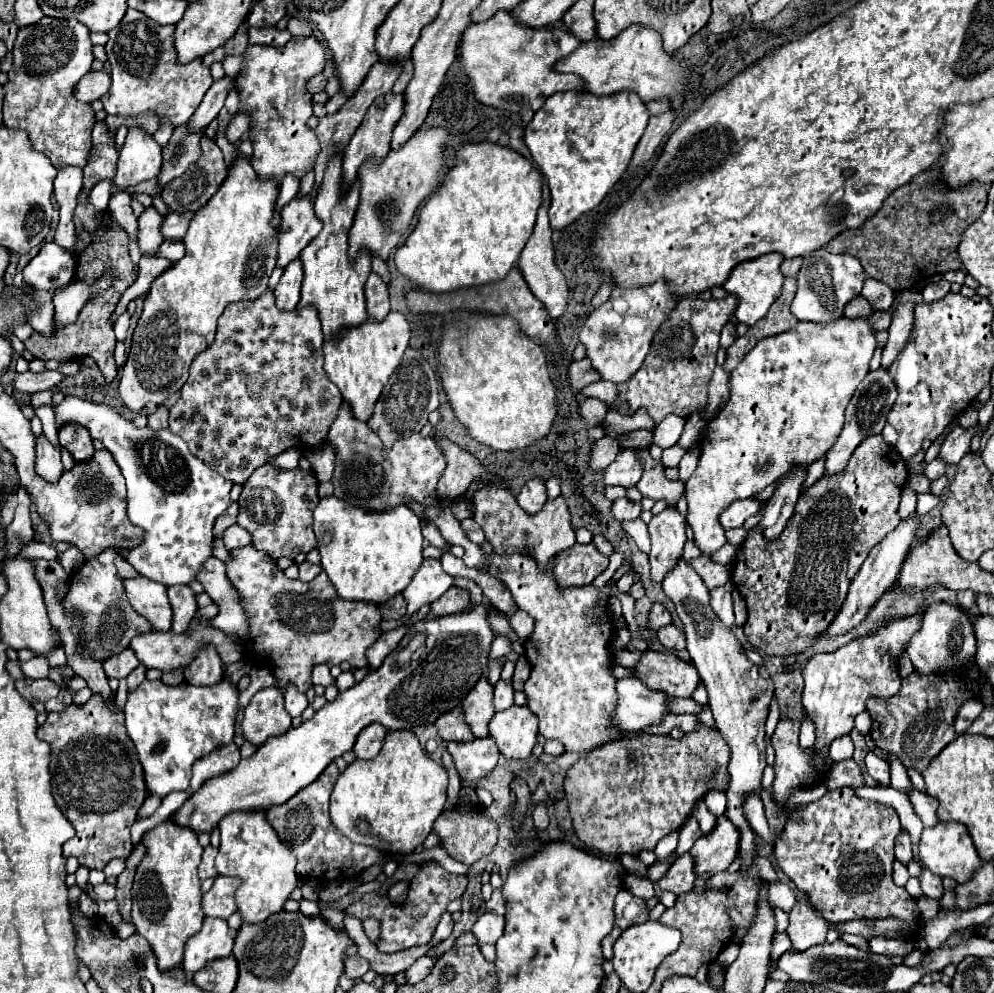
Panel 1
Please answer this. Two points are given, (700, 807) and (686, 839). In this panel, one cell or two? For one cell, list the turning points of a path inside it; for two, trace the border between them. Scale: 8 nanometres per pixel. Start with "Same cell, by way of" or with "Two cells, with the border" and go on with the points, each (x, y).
Two cells, with the border (690, 817), (693, 817), (695, 818), (695, 820), (697, 820), (699, 826), (701, 827), (701, 830), (703, 831), (703, 834)

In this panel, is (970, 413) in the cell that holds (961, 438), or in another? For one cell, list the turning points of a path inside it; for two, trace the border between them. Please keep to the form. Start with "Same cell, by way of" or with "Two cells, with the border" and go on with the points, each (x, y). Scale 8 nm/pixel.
Two cells, with the border (957, 424), (961, 425), (963, 428), (972, 430), (978, 423)

